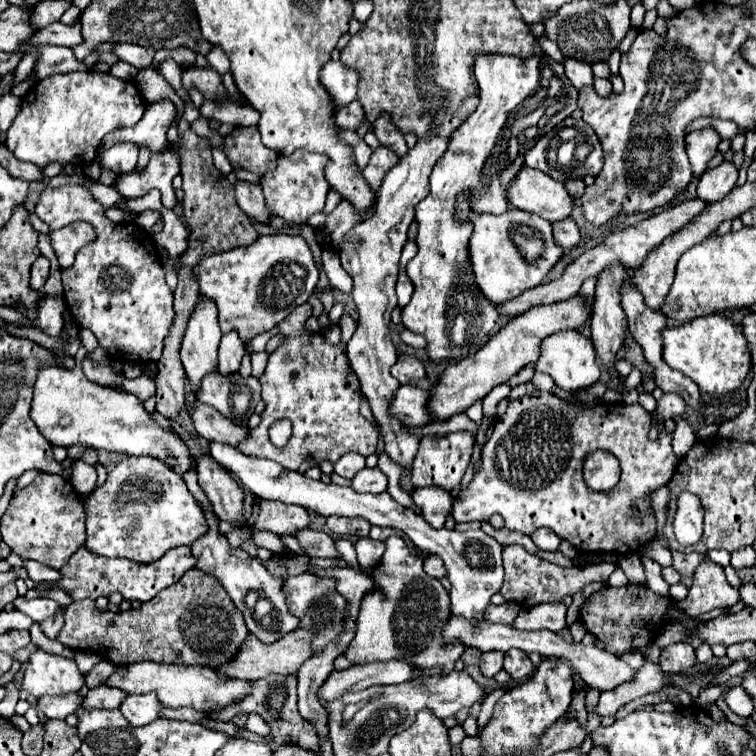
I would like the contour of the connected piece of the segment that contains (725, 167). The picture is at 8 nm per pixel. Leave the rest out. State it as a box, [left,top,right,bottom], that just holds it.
[697,162,737,204]

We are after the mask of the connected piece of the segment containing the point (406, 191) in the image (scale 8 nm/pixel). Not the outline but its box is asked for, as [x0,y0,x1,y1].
[339,136,449,490]

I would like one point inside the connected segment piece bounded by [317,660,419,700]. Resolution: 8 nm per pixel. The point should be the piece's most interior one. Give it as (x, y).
(357, 678)

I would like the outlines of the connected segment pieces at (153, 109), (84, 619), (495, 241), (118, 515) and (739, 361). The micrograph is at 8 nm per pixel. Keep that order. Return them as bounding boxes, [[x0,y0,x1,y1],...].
[[102,100,175,154],[57,568,245,668],[455,190,561,304],[85,456,207,562],[663,314,751,394]]

